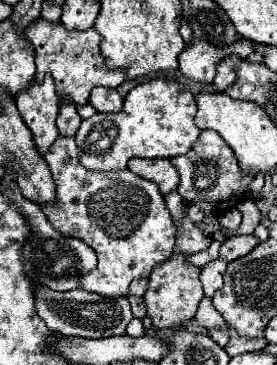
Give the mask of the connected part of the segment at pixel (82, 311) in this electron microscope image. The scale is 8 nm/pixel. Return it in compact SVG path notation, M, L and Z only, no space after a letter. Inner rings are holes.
M36 287L36 309L40 319L60 335L78 335L78 337L108 337L124 335L126 325L132 321L130 303L126 297L112 301L108 297L96 297L96 293L84 293L84 289L74 291L52 291L48 287Z

